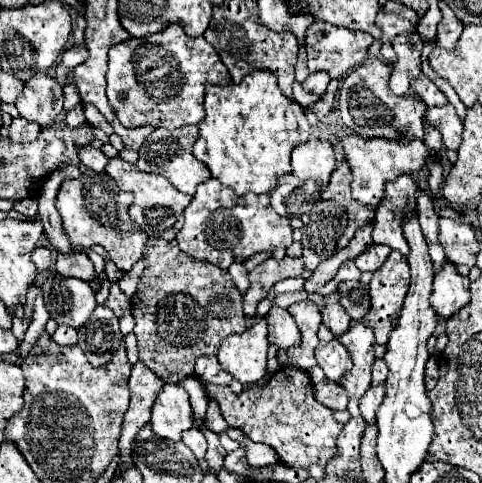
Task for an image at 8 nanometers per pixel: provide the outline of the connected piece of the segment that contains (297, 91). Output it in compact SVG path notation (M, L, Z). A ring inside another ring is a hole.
M293 83L293 97L295 97L295 101L301 105L301 107L309 107L309 105L313 105L313 103L317 103L321 97L319 95L313 95L313 93L307 93L303 87L301 87L301 83Z

